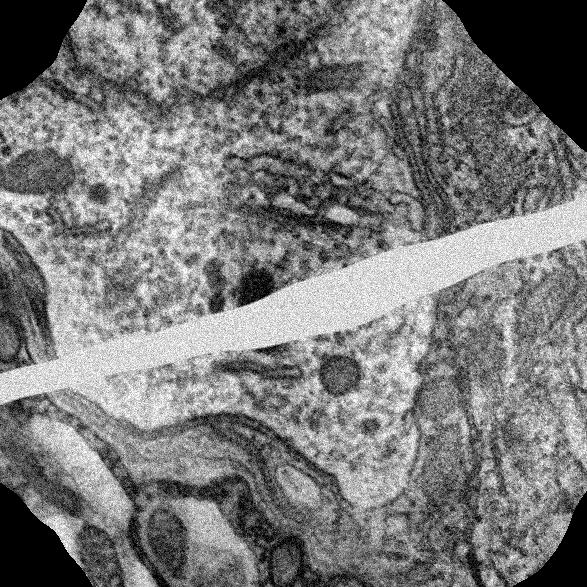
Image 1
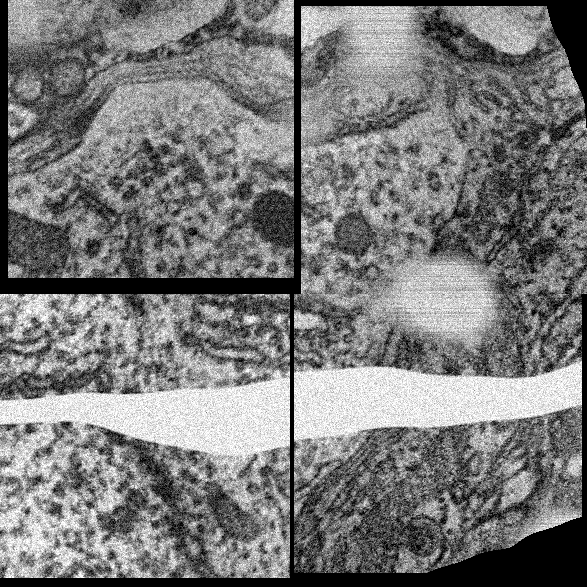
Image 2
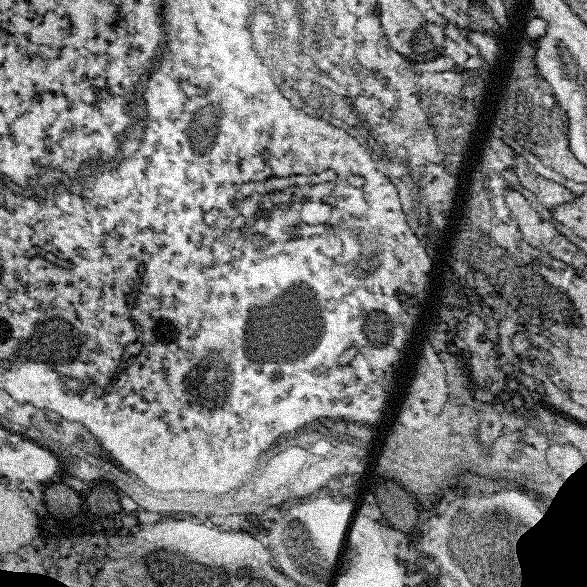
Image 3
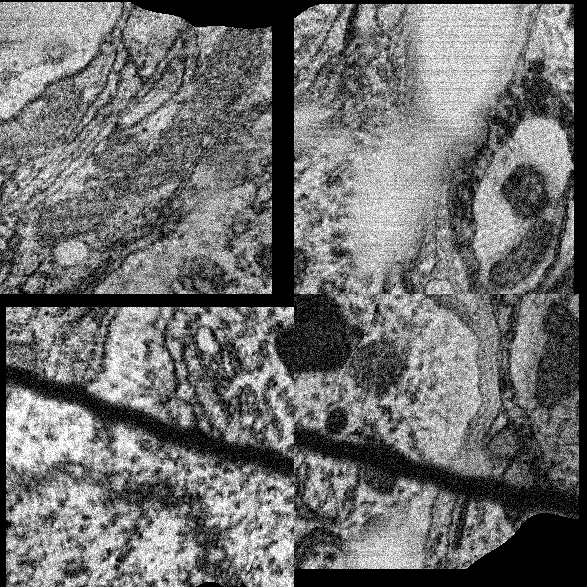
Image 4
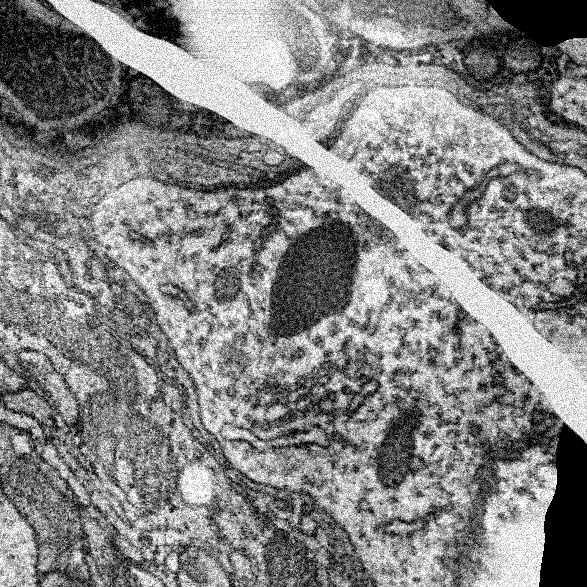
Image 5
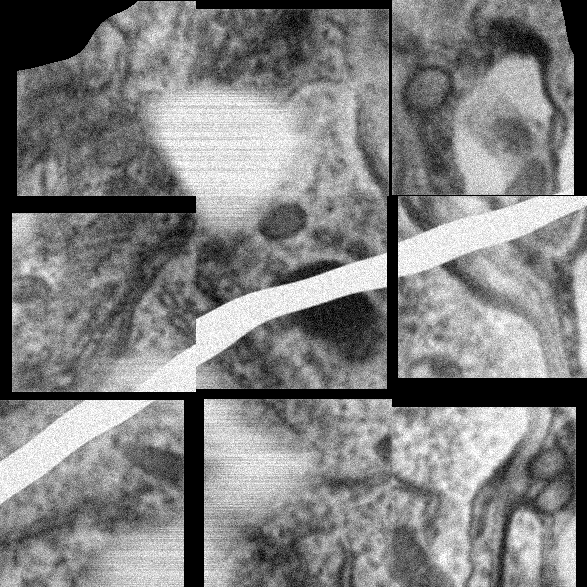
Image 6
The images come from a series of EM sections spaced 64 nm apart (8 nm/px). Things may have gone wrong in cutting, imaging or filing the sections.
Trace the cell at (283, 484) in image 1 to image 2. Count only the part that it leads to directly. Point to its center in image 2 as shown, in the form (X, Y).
(369, 97)

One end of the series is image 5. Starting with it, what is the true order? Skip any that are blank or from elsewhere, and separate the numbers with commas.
5, 4, 3, 6, 2, 1

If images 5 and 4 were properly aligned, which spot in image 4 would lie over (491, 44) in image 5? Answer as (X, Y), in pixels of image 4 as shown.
(525, 445)

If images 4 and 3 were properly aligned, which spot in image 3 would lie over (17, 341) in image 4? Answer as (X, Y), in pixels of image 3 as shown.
(340, 44)

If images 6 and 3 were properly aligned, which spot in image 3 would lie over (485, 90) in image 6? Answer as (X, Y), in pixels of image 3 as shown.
(381, 556)

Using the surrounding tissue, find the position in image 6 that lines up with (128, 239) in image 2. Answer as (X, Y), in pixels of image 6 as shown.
(391, 471)

